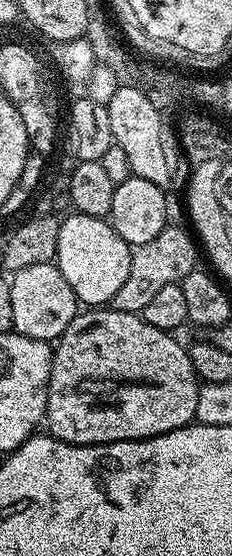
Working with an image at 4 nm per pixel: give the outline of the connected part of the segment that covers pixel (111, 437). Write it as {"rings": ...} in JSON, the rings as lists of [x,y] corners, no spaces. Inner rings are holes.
{"rings":[[[102,305],[96,309],[82,310],[67,325],[61,338],[56,340],[53,347],[53,364],[51,365],[51,377],[47,389],[47,409],[45,410],[45,423],[48,434],[53,435],[64,443],[75,445],[99,445],[100,443],[118,443],[119,441],[131,441],[132,439],[150,439],[163,433],[171,433],[180,427],[188,427],[197,418],[195,405],[199,405],[199,389],[202,384],[197,378],[195,369],[191,365],[191,357],[188,350],[170,332],[163,329],[155,329],[155,325],[147,325],[147,321],[135,313],[123,313],[117,311],[111,305]]]}

